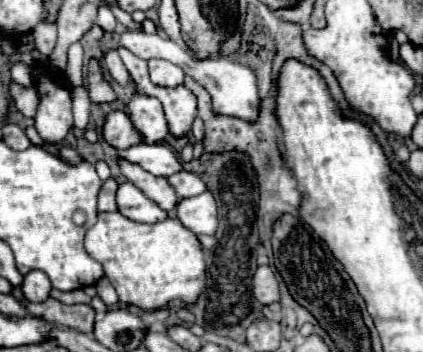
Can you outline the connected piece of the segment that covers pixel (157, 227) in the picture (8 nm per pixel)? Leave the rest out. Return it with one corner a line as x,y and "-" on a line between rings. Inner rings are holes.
118,211
98,213
96,225
86,231
84,245
86,251
104,267
104,275
126,305
144,311
156,311
170,299
182,299
190,305
206,289
204,249
196,235
178,219
164,219
146,225
130,221

